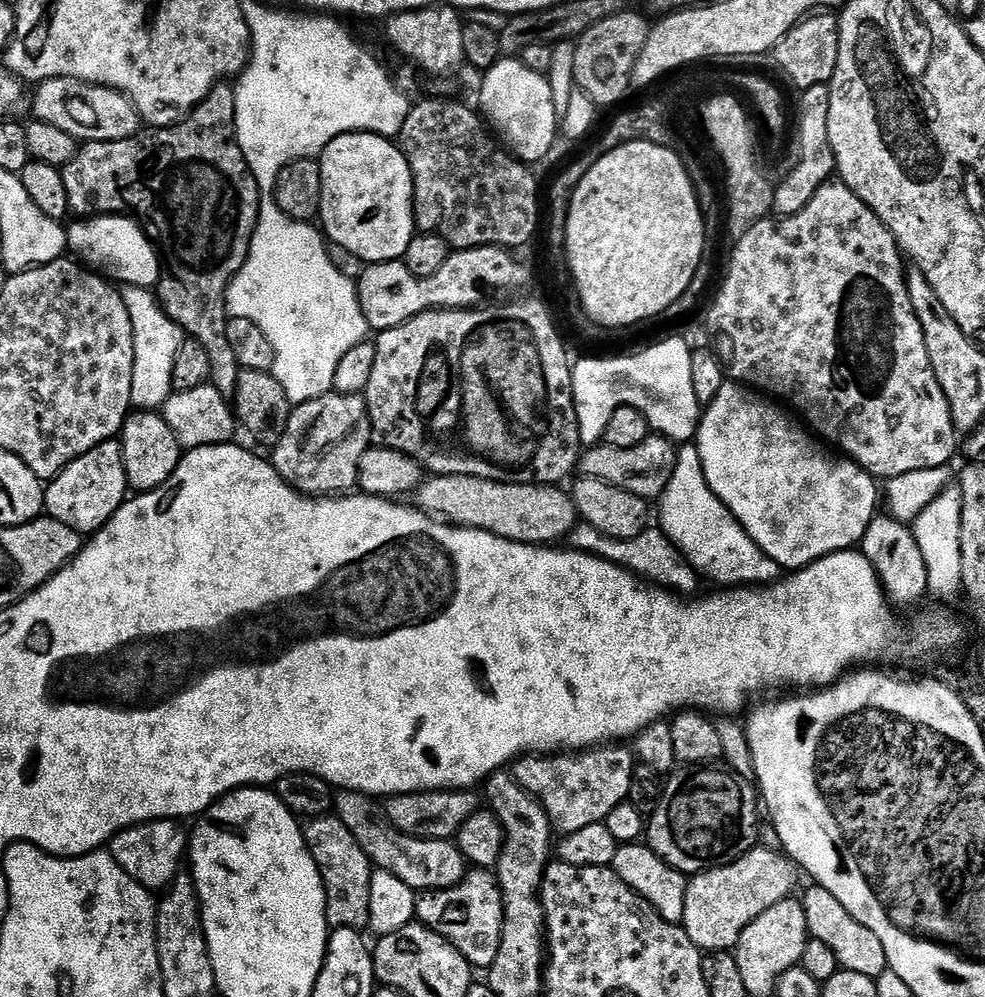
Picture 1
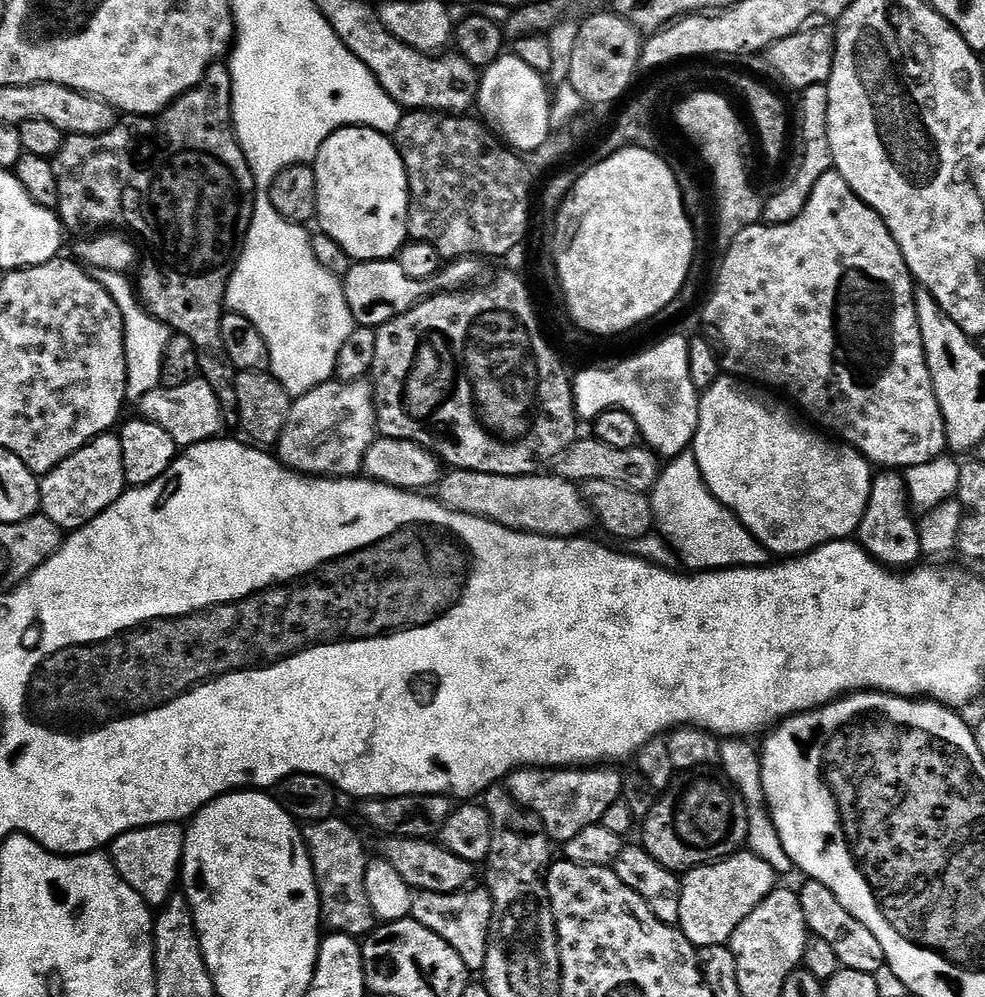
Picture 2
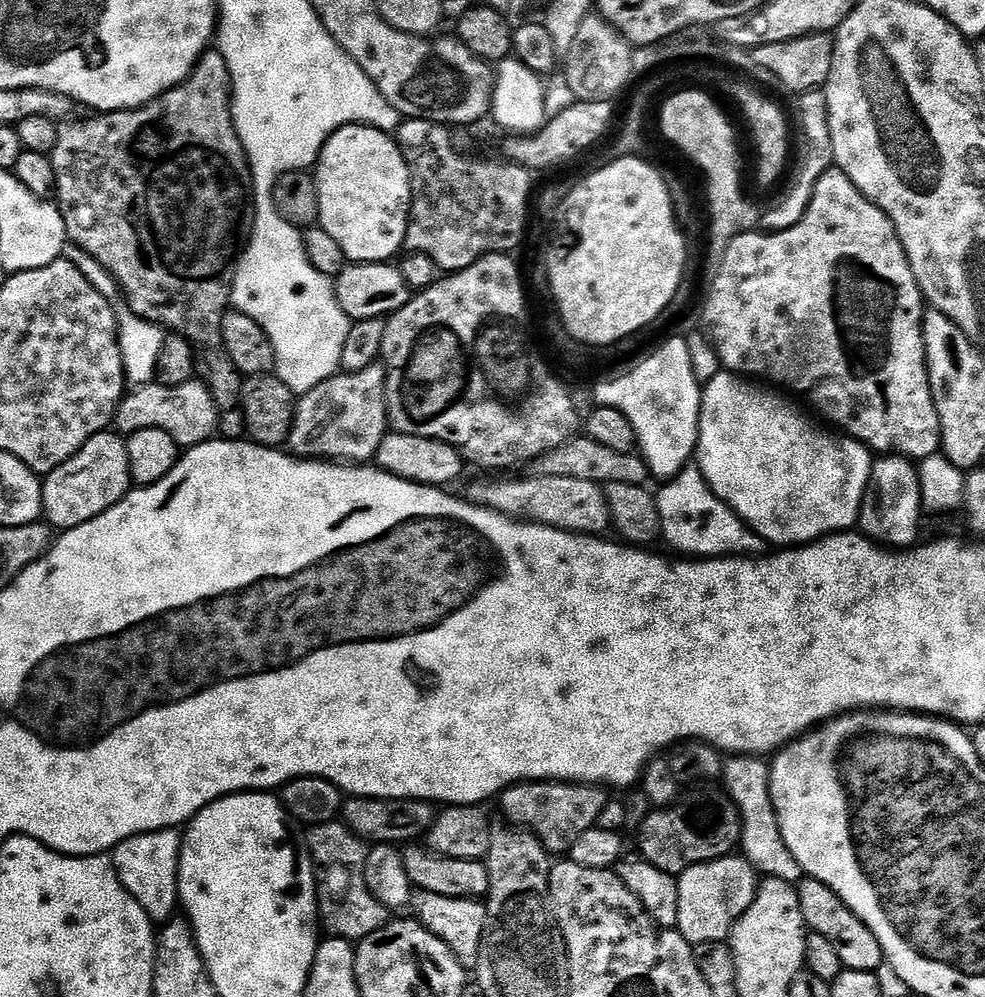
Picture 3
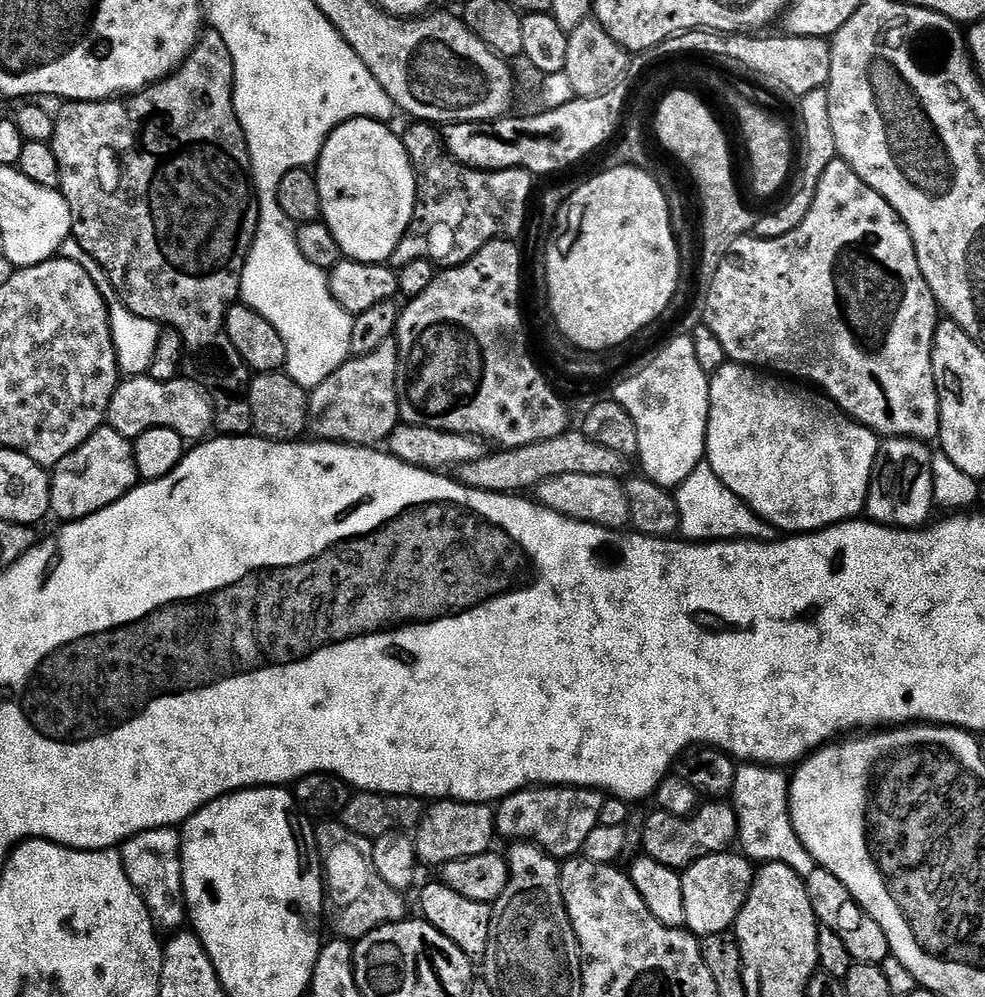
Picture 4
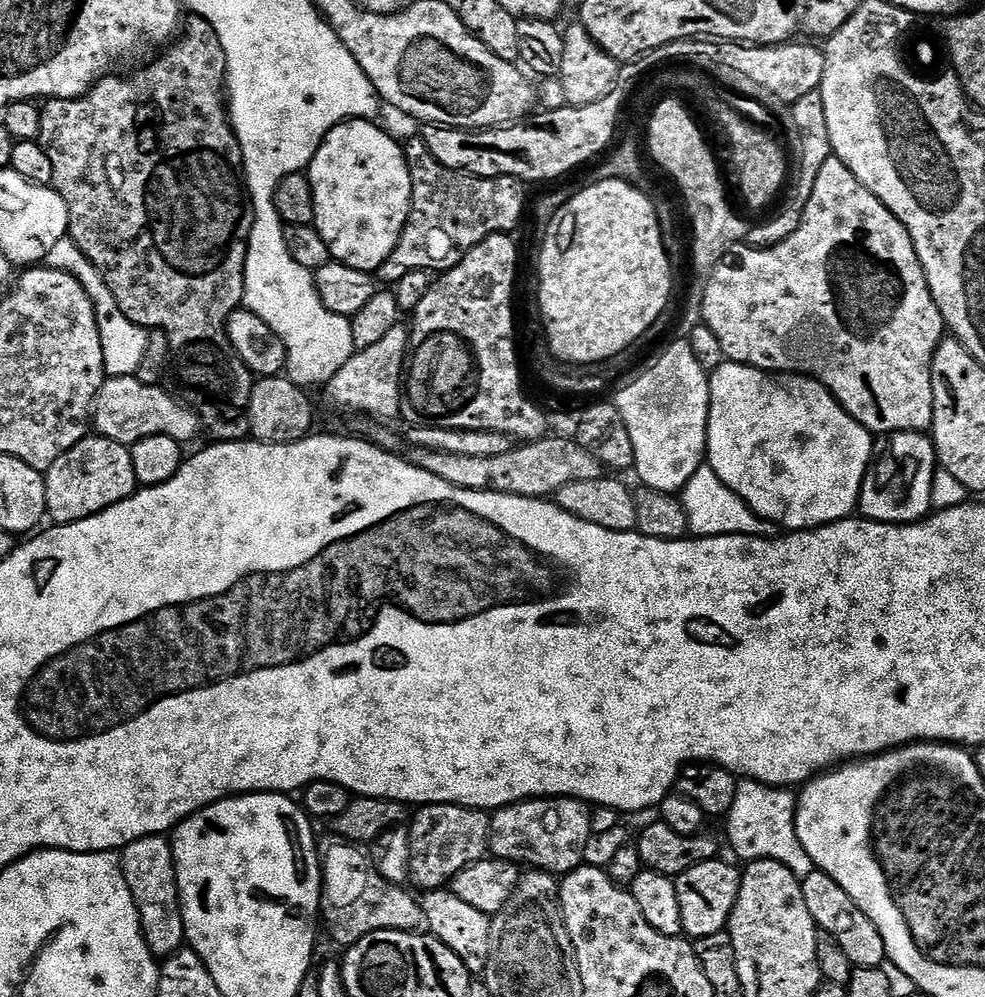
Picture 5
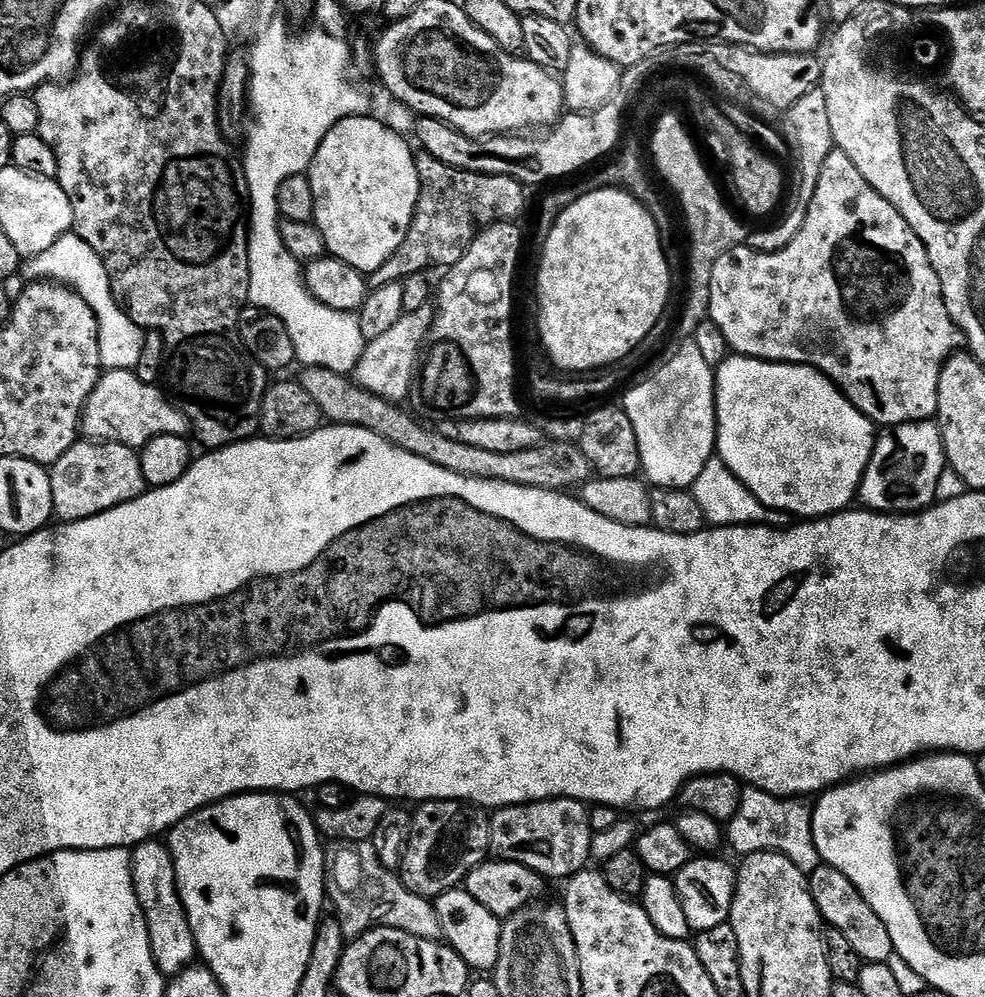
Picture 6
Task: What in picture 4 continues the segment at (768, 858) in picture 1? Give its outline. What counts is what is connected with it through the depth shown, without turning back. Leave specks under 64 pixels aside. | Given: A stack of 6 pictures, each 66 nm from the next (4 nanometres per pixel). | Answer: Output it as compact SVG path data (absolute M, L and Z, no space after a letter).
M732 850L707 856L683 869L680 877L684 907L683 927L697 938L727 933L735 925L748 891L752 889L753 875L753 861Z

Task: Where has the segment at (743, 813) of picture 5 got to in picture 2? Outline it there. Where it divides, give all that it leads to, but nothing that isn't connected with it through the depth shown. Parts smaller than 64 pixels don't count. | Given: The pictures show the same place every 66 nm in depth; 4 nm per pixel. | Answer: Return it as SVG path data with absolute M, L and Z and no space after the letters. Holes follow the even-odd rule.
M728 738L720 745L719 767L724 768L723 775L727 783L740 793L740 797L746 802L748 807L748 843L747 847L758 858L770 862L770 866L777 874L793 871L794 865L790 854L786 854L786 846L782 846L782 838L772 821L772 815L764 802L764 791L762 790L762 766L760 758L761 749L756 748L751 739L748 738ZM728 775L728 776L727 776Z

